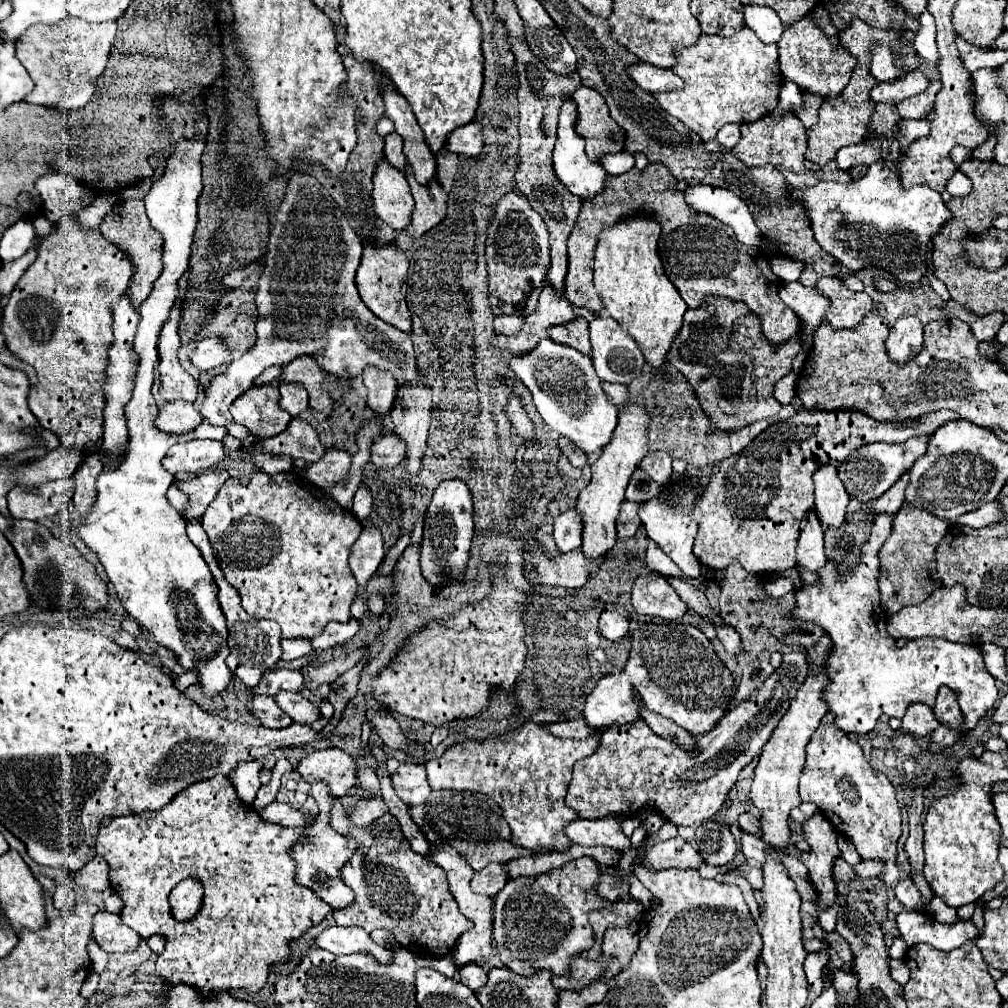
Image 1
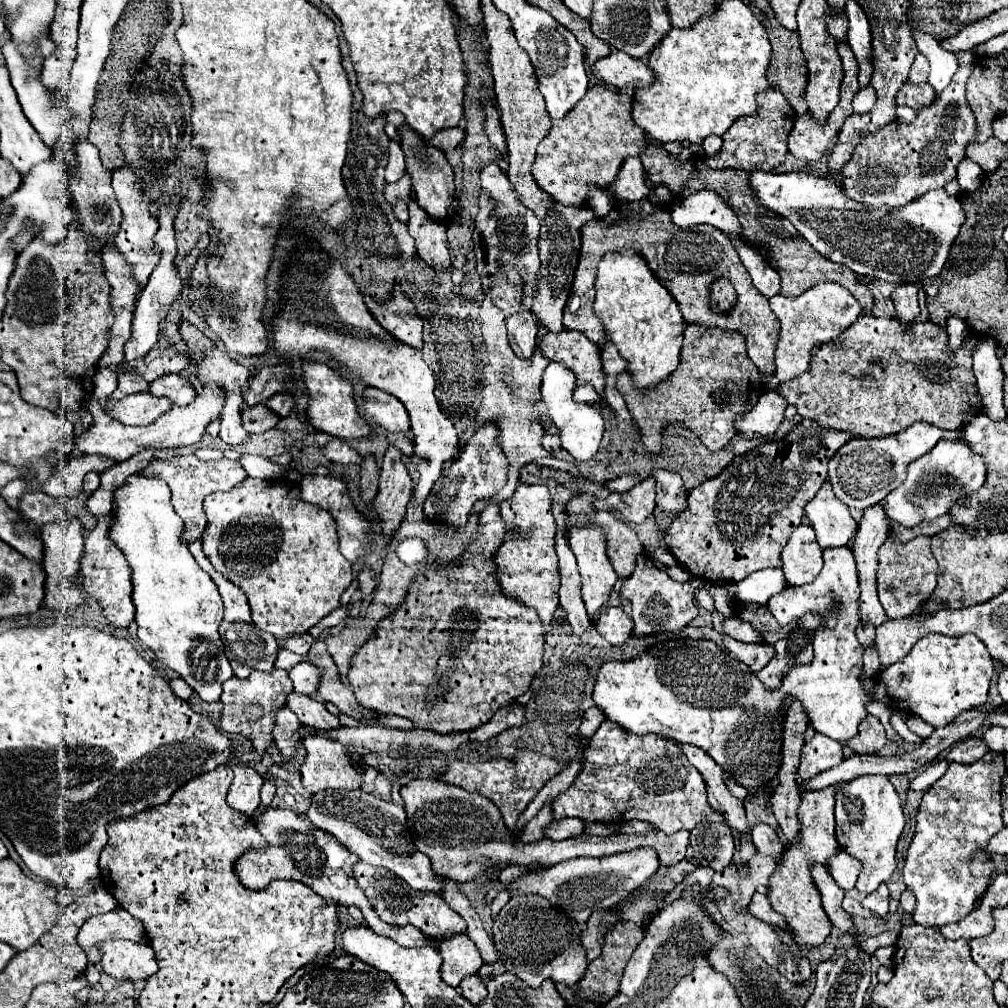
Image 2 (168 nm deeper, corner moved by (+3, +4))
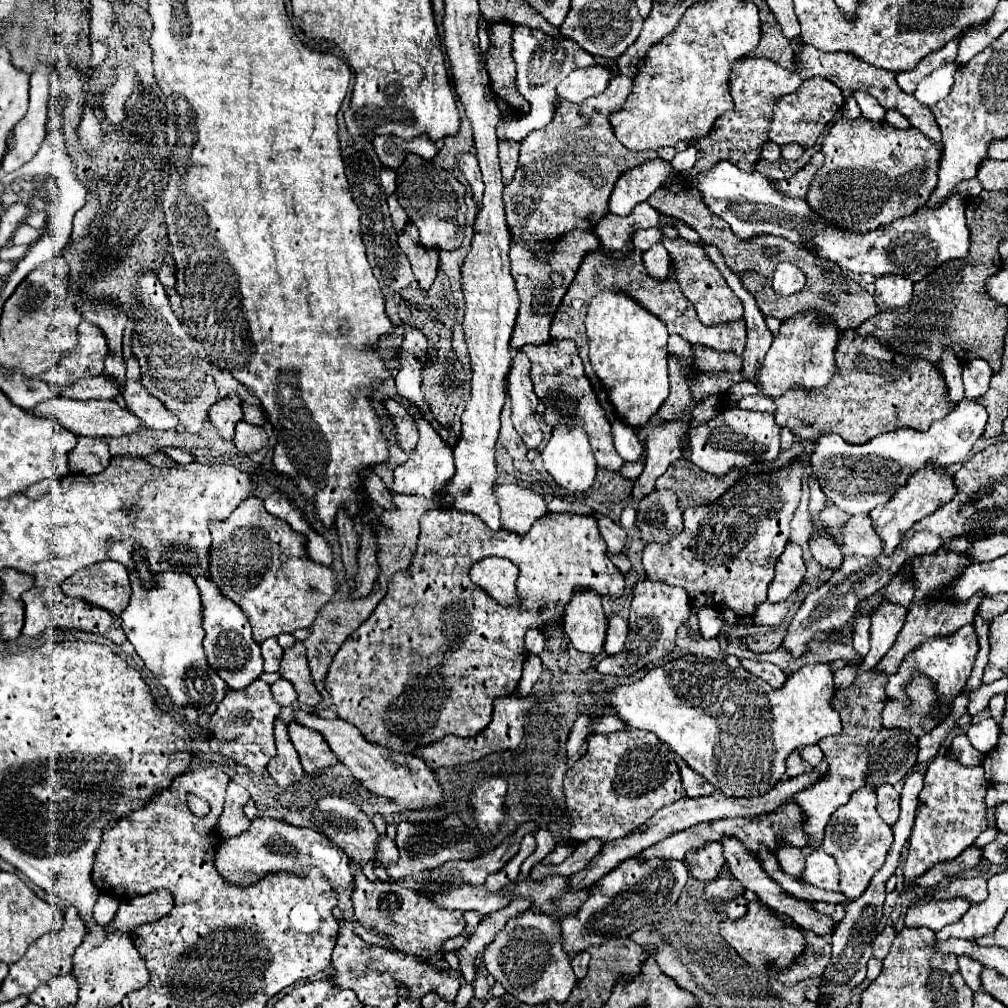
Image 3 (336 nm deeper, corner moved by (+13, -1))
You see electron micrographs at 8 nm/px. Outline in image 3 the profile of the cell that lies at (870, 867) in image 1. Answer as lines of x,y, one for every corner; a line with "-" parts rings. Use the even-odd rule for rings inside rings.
818,847
806,855
806,865
800,879
818,889
838,891
838,865
822,851
822,847

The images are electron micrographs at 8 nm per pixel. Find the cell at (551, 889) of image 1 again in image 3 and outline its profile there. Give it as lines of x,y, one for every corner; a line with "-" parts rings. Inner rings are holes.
532,909
522,913
520,917
514,917
508,921
508,925
496,935
496,939
488,945
488,949
484,951
484,965
488,969
488,973
498,981
502,983
502,987
514,995
516,999
520,999
522,1003
526,1005
540,1005
540,1003
548,1003
550,999
552,1001
558,1001
558,1003
564,1003
570,995
570,991
574,989
576,985
576,977
572,973
572,967
570,967
570,959
568,955
562,951
562,931
560,931
560,923
550,917
550,915
544,915
544,913
534,913

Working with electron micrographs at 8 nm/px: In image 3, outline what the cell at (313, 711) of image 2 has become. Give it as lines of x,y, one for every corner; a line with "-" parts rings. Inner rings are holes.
300,709
296,711
294,721
322,733
338,761
350,769
354,779
358,779
370,795
386,797
398,803
402,809
430,809
444,803
438,779
434,777
432,769
416,755
398,755
396,751
386,751
386,747
374,747
374,743
366,743
366,739
358,735
358,729
354,725
342,719
320,719
318,715

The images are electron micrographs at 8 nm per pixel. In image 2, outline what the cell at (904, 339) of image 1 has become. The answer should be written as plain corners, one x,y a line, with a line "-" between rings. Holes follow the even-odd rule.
906,284
906,286
896,288
892,294
892,300
896,306
896,318
900,324
906,326
906,330
912,330
912,324
920,312
916,292
918,292
916,284

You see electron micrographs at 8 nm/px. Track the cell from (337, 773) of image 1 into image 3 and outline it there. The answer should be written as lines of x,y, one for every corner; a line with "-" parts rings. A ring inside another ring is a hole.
292,721
288,725
288,735
300,755
300,761
302,761
302,767
306,773
312,775
320,769
328,769
338,763
338,759
334,759
334,753
330,751
330,747
326,743
326,739
318,731

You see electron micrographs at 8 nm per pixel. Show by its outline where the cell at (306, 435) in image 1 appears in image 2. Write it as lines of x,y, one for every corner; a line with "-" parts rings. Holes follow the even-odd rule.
334,438
322,446
322,452
330,462
340,462
340,464
360,464
362,462
362,458
348,444
342,444
340,440
334,440

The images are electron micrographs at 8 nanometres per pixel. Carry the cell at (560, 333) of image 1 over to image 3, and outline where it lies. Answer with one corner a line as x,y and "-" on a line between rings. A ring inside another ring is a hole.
548,341
538,347
522,347
520,351
526,353
532,363
534,391
536,391
538,399
546,405
546,411
544,411
546,425
552,429
556,425
582,427
588,433
596,465
604,467
608,471
618,471
622,467
624,459
614,449
610,423
592,391
588,377
584,375
584,365
582,365
582,359
578,357
576,345
572,341

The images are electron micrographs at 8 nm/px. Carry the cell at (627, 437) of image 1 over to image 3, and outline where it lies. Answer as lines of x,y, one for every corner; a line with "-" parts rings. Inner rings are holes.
574,595
570,607
566,607
564,631
572,645
588,655
598,655
604,651
608,621
602,611
600,595

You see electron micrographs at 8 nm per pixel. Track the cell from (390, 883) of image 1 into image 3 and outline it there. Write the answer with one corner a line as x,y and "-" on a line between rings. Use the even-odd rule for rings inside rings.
358,873
352,891
354,917
362,923
362,927
376,931
386,937
398,951
406,951
422,957
444,955
444,943
452,937
458,937
464,931
462,911
448,911
438,907
428,897
406,889
398,883
382,883
368,881
362,873

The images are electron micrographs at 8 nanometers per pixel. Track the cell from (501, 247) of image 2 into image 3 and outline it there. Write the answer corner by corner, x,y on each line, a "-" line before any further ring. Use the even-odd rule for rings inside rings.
462,153
462,155
456,155
456,161
458,161
460,171
464,173
464,177
468,179
468,183
470,183
470,187
472,187
476,205
480,207
480,203
482,203
480,189
484,189
484,183
482,183
482,177
480,177
480,167
478,167
476,155
472,155
472,153

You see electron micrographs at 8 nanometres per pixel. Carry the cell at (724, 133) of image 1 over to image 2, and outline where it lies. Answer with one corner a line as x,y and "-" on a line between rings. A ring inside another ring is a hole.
716,134
708,136
708,138
702,142
702,150
704,150
708,156
718,154
718,152
720,152
720,148
722,148
722,138
720,138
720,136
716,136

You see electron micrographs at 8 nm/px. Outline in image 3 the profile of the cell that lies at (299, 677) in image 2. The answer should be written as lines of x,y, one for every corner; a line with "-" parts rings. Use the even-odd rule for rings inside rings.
278,679
274,685
272,685
272,697
278,705
286,707
286,705
292,705
296,701
296,695
294,695
294,687
290,687
290,683
286,683
286,679

